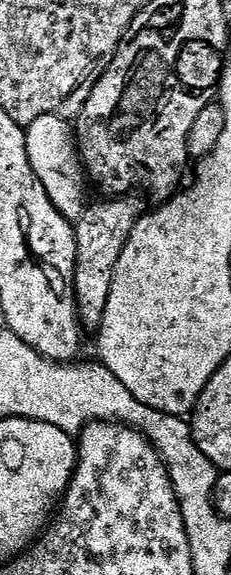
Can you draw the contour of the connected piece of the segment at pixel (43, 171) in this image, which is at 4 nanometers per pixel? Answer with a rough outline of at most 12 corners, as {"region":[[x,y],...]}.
{"region":[[40,117],[26,129],[31,168],[75,223],[88,206],[71,122]]}

